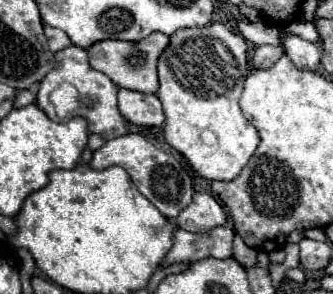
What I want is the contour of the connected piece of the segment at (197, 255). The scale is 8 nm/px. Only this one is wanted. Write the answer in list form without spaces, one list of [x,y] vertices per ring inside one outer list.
[[[217,226],[209,232],[191,234],[187,230],[175,232],[175,244],[161,264],[171,266],[177,262],[197,262],[205,258],[231,258],[233,256],[233,230],[229,226]]]

